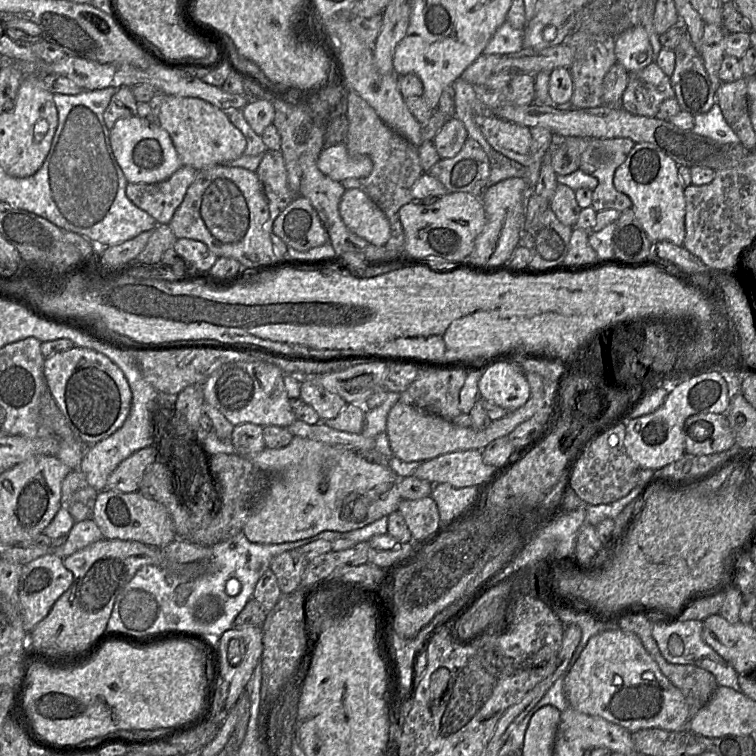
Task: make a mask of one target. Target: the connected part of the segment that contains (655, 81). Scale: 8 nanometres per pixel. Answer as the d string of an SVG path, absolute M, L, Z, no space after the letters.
M652 62L639 71L629 73L620 107L634 115L656 117L660 104L672 97L675 97L675 92L671 86L670 77L662 71L657 63Z

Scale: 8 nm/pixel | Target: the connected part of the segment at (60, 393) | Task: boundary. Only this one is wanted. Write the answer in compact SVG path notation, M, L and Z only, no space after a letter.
M75 346L45 358L43 372L48 390L68 425L87 446L106 439L124 424L130 413L132 392L122 370L104 354Z

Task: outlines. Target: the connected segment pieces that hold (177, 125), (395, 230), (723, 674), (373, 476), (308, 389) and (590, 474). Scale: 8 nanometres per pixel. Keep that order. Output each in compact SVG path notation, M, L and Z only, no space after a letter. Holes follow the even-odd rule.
M166 95L158 124L170 135L182 166L190 166L198 171L236 160L246 148L245 136L231 123L228 115L199 98Z
M347 91L346 117L348 131L346 147L351 156L367 155L373 162L373 169L367 177L348 178L341 181L346 189L359 189L366 193L384 212L390 223L390 238L384 247L390 251L405 253L405 236L399 218L399 210L412 202L411 188L424 173L418 155L418 147L388 127L375 110L356 92Z
M678 621L673 624L653 623L652 636L663 658L678 665L694 665L710 672L716 679L718 686L730 687L742 692L738 684L738 673L732 665L708 646L702 638L703 621Z
M294 436L287 446L278 449L265 447L249 460L269 476L268 488L243 527L245 537L252 543L281 544L310 538L323 531L345 533L360 529L397 511L402 500L397 475L389 467L369 462L352 449ZM321 483L327 486L324 493L319 490Z
M302 379L300 397L312 406L322 421L336 417L347 405L338 394L327 391L319 384Z
M624 421L595 439L576 463L570 488L584 503L588 505L612 503L638 486L641 468L628 456L624 446L625 436Z

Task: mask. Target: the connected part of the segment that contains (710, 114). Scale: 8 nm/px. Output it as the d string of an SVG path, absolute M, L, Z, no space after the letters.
M716 101L707 113L694 116L694 127L691 131L722 144L741 143L739 137L725 121Z

